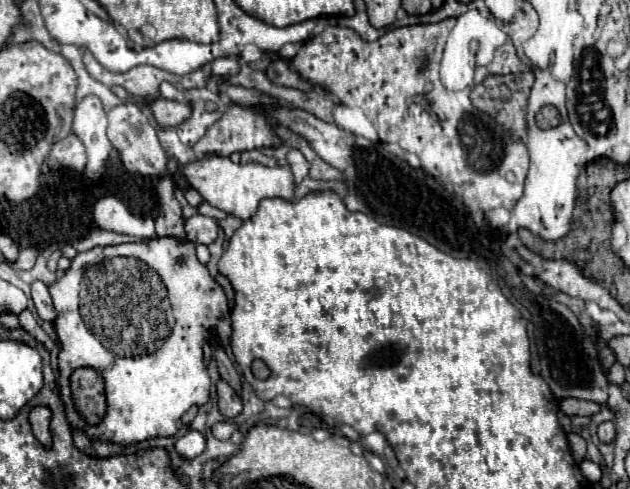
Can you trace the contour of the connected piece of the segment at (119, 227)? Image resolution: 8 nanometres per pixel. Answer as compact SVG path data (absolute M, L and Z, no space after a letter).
M103 197L93 207L93 223L99 229L107 229L119 235L133 235L133 237L153 237L155 223L151 217L137 217L121 207L117 197Z

